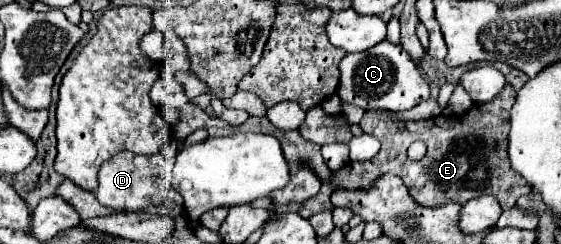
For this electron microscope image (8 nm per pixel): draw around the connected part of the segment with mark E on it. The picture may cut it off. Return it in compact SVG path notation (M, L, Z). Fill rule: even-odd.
M506 83L504 91L484 105L474 105L464 115L452 115L458 119L426 119L426 121L412 121L412 123L396 123L394 119L386 119L384 111L368 111L360 127L362 131L380 139L382 147L380 153L368 161L354 161L342 167L332 175L328 183L322 185L316 197L304 201L300 207L300 215L306 219L322 213L332 211L330 195L334 187L344 189L372 189L376 179L384 173L398 175L410 191L410 197L422 207L440 207L446 203L460 203L466 205L468 199L478 195L492 195L500 201L502 209L508 211L514 207L516 199L530 193L530 185L518 175L514 169L492 169L492 167L510 167L506 155L506 139L510 129L510 109L514 105L514 89ZM416 141L424 141L428 151L420 161L410 161L406 149ZM492 143L498 145L498 153L492 153Z

